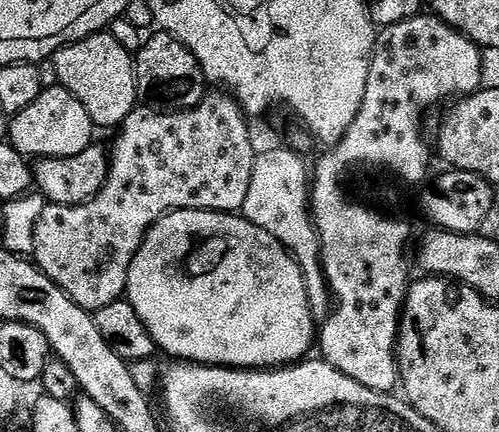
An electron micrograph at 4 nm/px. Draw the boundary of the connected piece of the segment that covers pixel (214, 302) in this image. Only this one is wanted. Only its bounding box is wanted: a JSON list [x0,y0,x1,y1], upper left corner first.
[127,209,315,369]

